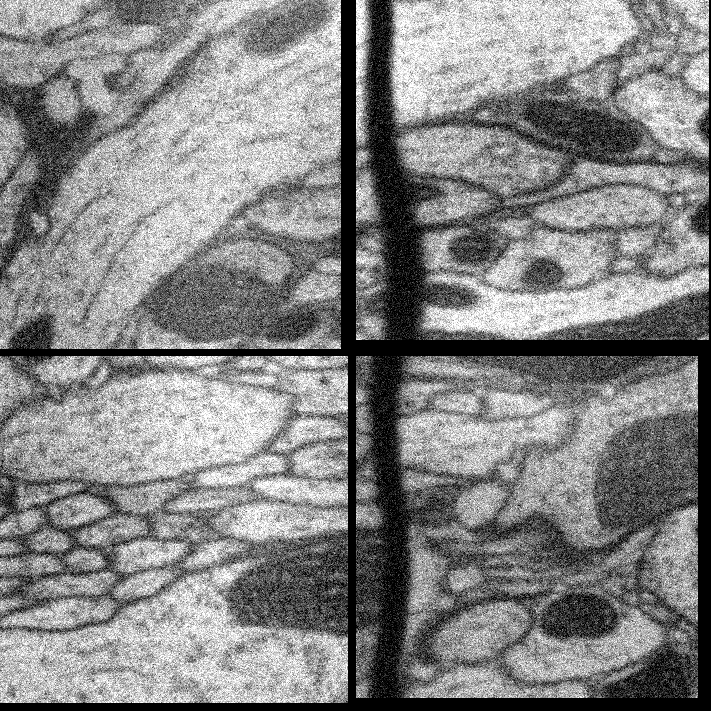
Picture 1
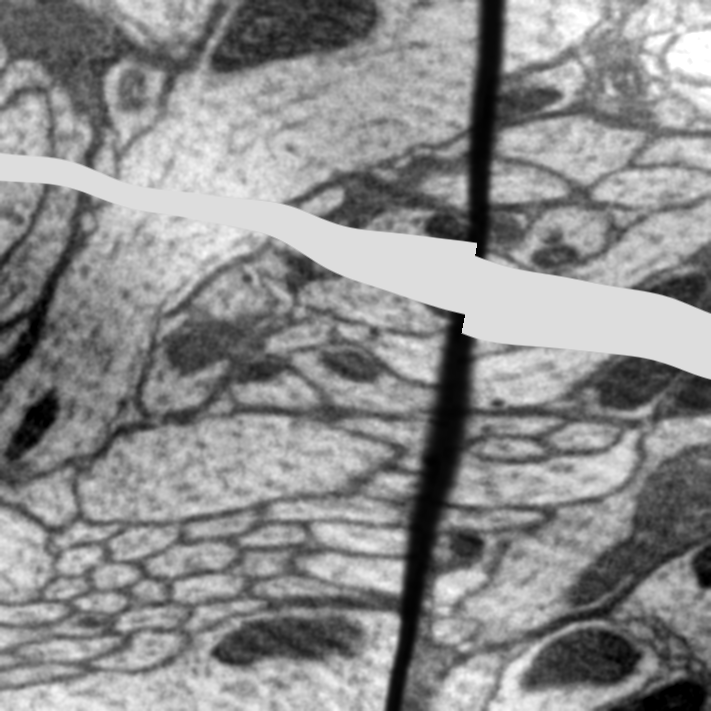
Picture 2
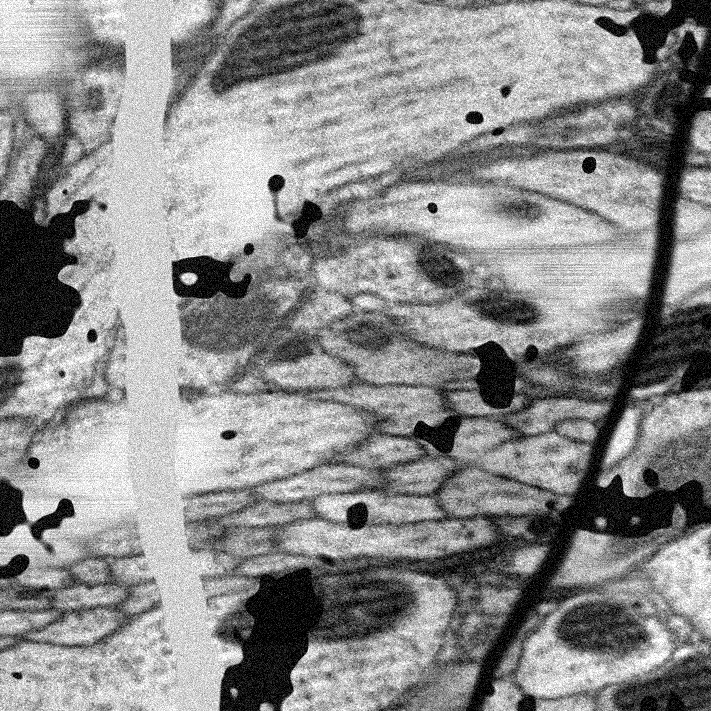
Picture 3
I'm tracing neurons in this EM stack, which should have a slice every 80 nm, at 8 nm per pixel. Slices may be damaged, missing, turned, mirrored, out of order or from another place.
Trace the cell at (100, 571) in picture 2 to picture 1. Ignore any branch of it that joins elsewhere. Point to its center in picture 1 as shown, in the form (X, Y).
(47, 540)

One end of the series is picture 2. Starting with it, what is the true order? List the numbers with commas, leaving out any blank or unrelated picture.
2, 3, 1

